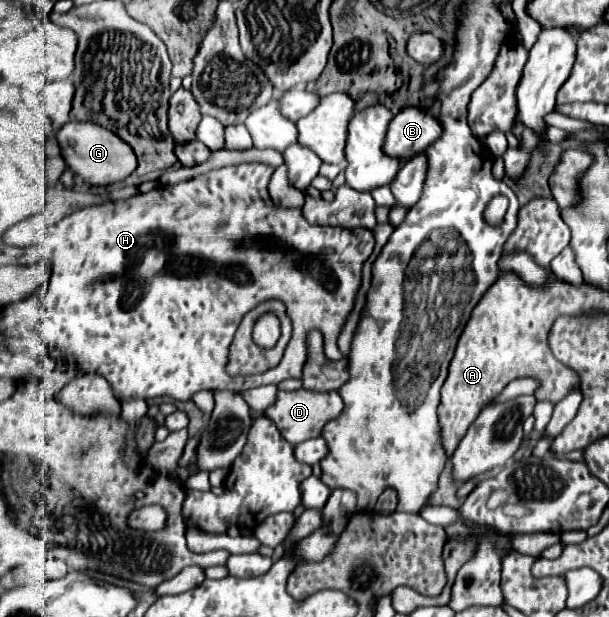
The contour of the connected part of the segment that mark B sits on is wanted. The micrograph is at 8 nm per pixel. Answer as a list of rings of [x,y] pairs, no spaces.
[[[406,108],[392,118],[384,152],[390,158],[410,160],[414,154],[422,154],[440,136],[440,132],[442,128],[434,116],[428,116],[420,108]]]

